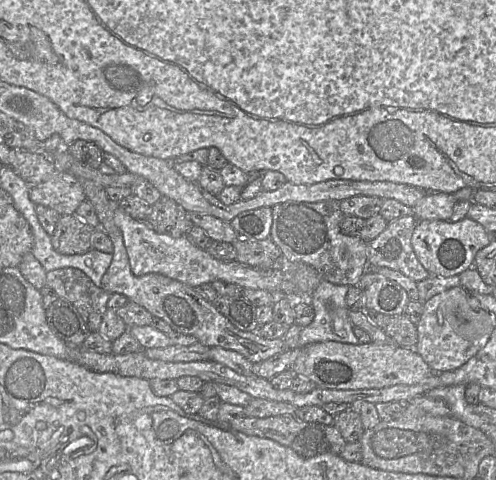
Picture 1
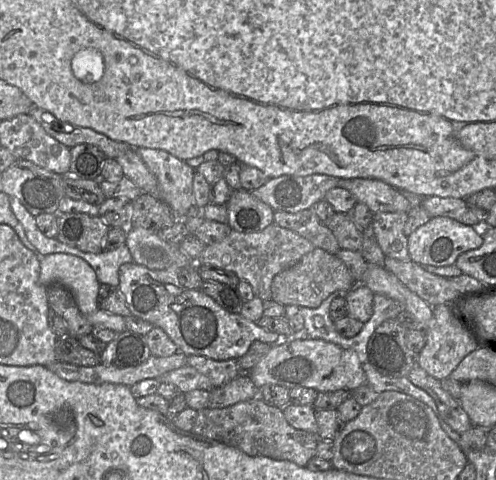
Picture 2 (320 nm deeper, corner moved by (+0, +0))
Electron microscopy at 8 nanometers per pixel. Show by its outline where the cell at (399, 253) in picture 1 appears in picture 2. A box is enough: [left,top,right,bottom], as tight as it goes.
[372,212,410,261]

